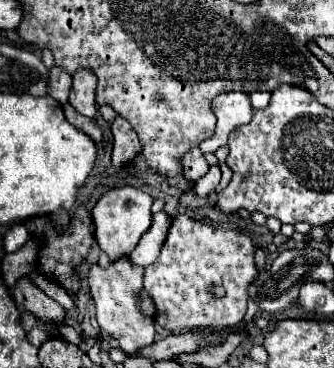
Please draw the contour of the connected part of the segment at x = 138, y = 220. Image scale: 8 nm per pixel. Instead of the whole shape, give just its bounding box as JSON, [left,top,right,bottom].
[91,185,153,261]

